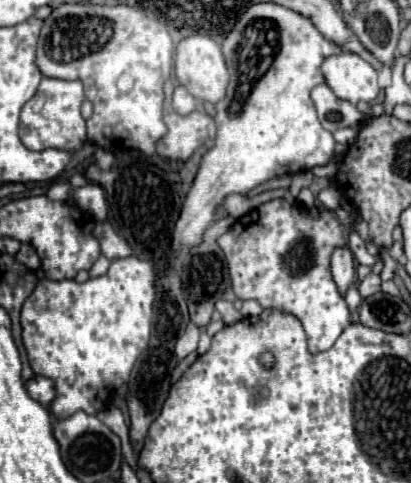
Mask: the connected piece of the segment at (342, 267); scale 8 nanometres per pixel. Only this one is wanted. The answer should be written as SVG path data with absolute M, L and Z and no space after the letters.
M347 246L337 248L333 252L331 272L333 272L333 280L337 282L341 294L345 294L347 288L353 284L353 278L355 278L355 258Z

